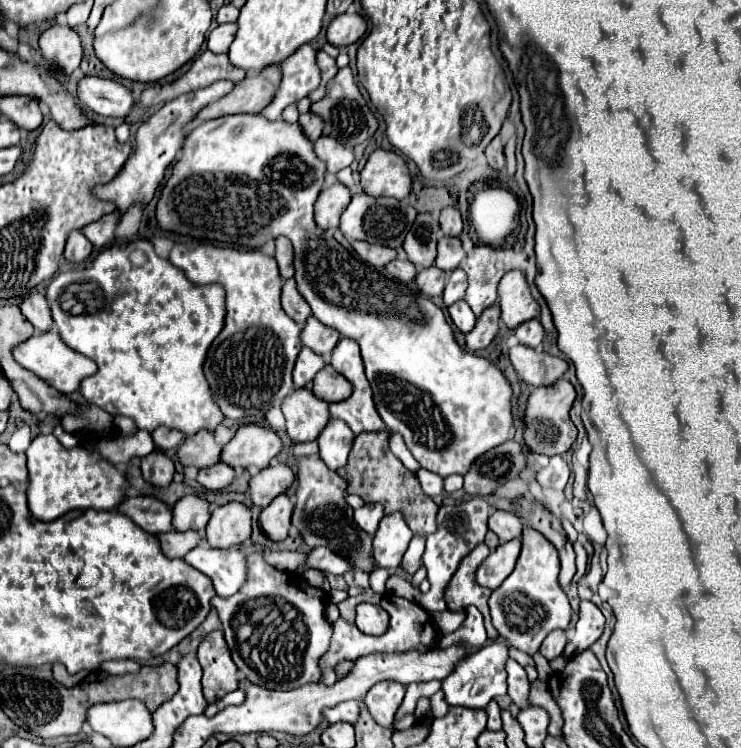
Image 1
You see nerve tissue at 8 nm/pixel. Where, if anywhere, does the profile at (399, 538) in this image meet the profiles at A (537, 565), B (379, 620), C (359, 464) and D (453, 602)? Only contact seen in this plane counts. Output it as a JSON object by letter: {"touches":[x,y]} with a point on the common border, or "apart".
{"A":"apart","B":"apart","C":{"touches":[403,520]},"D":"apart"}

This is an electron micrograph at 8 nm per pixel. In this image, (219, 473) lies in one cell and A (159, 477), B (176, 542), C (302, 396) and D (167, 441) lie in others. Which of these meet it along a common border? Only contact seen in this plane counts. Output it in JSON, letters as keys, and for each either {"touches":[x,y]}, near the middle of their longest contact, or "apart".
{"A":"apart","B":"apart","C":"apart","D":"apart"}

